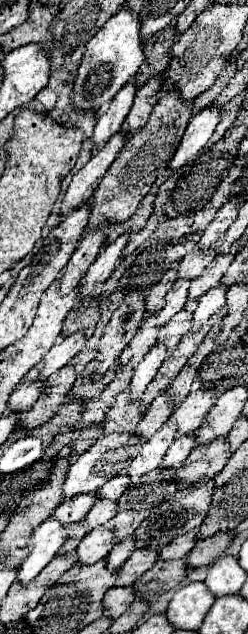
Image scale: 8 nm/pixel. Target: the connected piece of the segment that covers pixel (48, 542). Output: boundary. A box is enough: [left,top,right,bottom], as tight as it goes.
[17,518,69,582]

